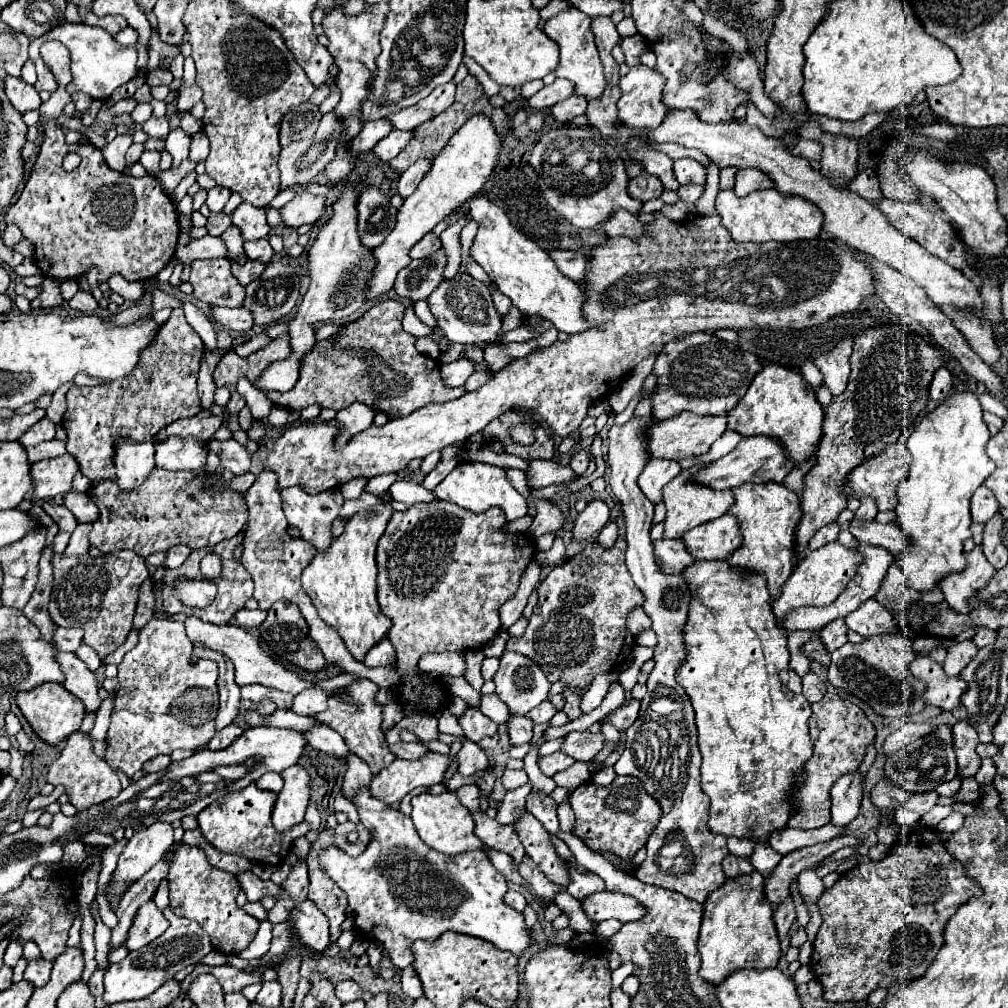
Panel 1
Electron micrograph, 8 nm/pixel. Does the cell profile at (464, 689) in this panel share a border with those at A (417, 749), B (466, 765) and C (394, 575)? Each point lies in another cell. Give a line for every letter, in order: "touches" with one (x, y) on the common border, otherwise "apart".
A: apart
B: apart
C: touches (446, 685)

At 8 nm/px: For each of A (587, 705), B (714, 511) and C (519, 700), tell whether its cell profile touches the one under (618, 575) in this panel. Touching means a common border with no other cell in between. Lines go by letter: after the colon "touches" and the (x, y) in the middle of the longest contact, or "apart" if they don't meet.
A: touches (596, 676)
B: apart
C: touches (534, 662)

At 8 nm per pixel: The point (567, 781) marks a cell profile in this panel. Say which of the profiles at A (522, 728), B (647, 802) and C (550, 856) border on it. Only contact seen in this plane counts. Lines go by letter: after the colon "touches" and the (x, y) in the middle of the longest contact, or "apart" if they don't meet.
A: apart
B: touches (581, 784)
C: apart

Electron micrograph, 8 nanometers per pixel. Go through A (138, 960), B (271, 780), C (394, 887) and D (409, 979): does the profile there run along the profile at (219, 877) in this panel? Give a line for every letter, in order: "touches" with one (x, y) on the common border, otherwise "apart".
A: touches (196, 922)
B: apart
C: apart
D: apart

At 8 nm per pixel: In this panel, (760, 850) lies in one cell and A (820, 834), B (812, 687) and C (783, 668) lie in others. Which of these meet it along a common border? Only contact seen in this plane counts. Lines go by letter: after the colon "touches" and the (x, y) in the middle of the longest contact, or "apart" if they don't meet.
A: touches (773, 848)
B: apart
C: touches (756, 837)

